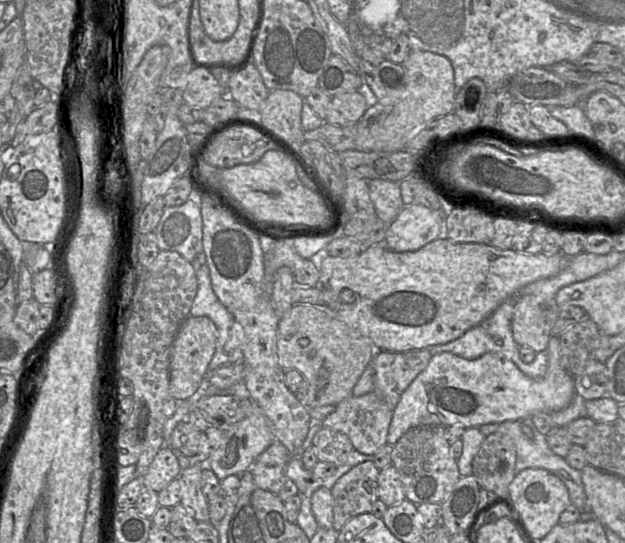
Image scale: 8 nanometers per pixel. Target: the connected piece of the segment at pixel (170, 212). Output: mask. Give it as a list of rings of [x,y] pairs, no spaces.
[[[187,200],[180,206],[166,207],[154,230],[160,251],[175,251],[192,262],[203,252],[203,223],[200,205]]]

